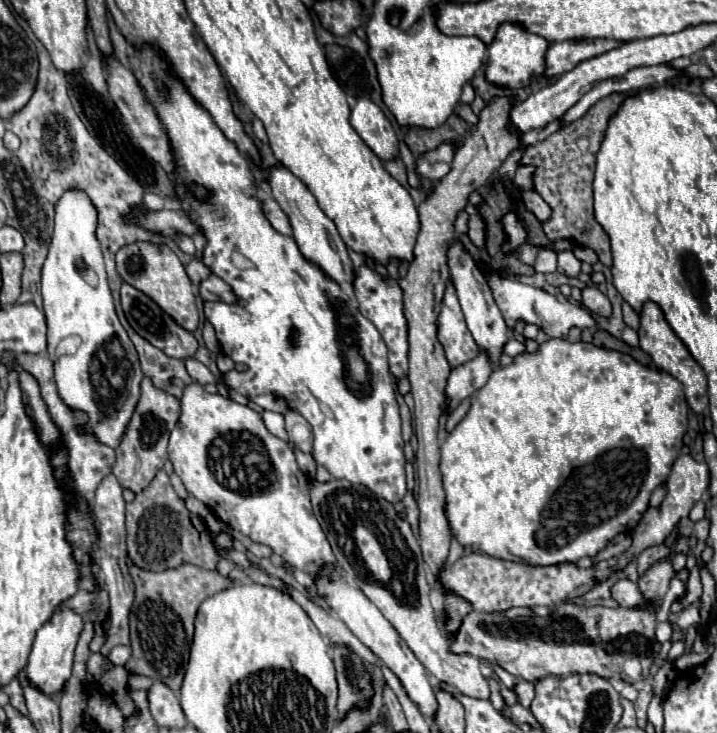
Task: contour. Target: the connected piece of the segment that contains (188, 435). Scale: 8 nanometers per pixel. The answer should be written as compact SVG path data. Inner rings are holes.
M192 383L184 389L180 403L182 413L178 425L170 433L168 453L174 471L182 479L188 493L210 507L222 521L248 535L252 541L268 545L276 555L280 555L288 565L296 569L314 575L324 563L334 563L336 559L330 553L330 543L326 541L320 523L312 515L308 477L298 469L290 445L274 437L264 427L260 413L222 395L212 395L198 383Z

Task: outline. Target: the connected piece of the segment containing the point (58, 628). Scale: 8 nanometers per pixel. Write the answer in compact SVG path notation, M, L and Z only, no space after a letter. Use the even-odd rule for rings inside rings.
M60 609L38 629L30 657L28 657L28 663L26 663L26 673L28 673L30 683L34 687L38 687L40 691L44 691L46 695L60 693L64 683L70 679L74 649L76 649L82 627L84 627L82 615L78 615L72 609Z

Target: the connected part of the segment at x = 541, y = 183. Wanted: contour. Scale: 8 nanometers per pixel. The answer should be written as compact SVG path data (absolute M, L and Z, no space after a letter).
M634 91L630 93L612 93L604 99L600 99L598 103L594 103L586 115L582 115L580 119L576 119L574 123L558 129L556 133L552 133L550 137L546 137L544 141L540 143L534 143L530 147L526 147L526 153L522 155L520 159L520 165L532 165L534 167L534 191L550 205L552 209L552 215L548 221L542 223L542 229L546 233L548 239L556 241L556 239L568 239L576 245L582 245L582 247L588 247L592 249L598 259L610 267L612 265L612 255L610 255L610 241L606 237L606 233L602 231L602 227L596 223L594 219L594 207L592 207L592 177L594 177L594 161L596 161L596 151L600 147L600 141L604 137L604 131L606 131L606 125L608 125L608 119L616 113L616 109L620 107L620 103L624 101L626 95L632 95Z

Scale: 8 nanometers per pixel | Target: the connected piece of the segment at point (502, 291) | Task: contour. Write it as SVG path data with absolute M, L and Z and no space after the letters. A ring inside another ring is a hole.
M496 271L484 273L484 277L486 277L486 281L494 293L494 301L498 303L498 309L502 311L502 317L504 317L510 331L514 331L514 325L518 321L524 321L526 325L534 323L536 327L540 327L544 333L548 333L554 339L566 339L566 335L572 327L580 327L580 329L584 329L584 327L592 329L594 327L594 319L586 309L576 307L568 301L560 303L552 293L548 293L544 289L536 289L536 287L520 283L516 279L508 279Z

